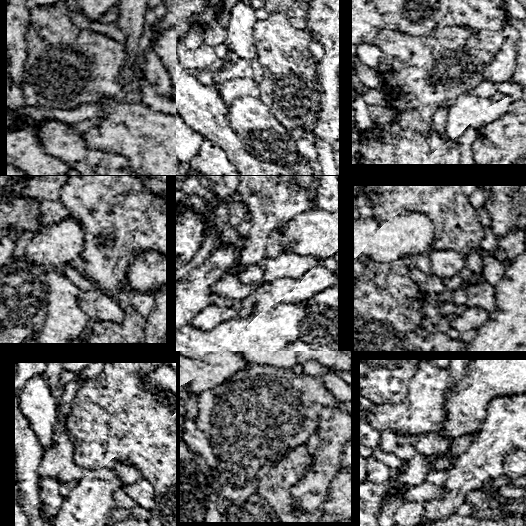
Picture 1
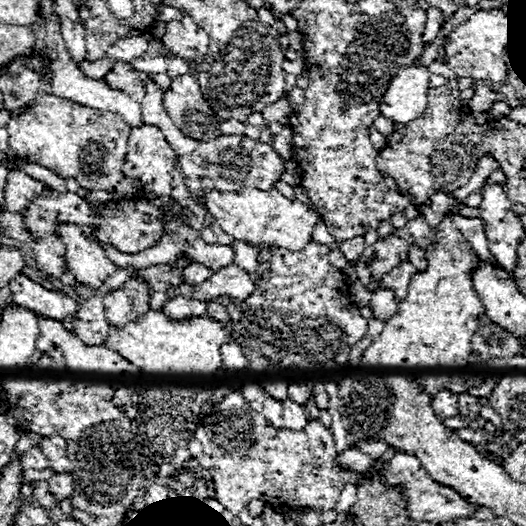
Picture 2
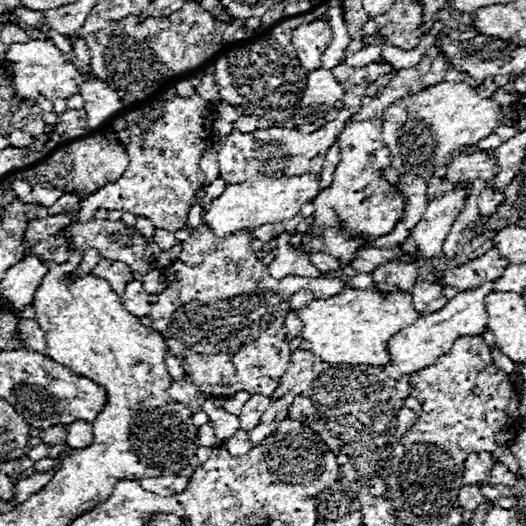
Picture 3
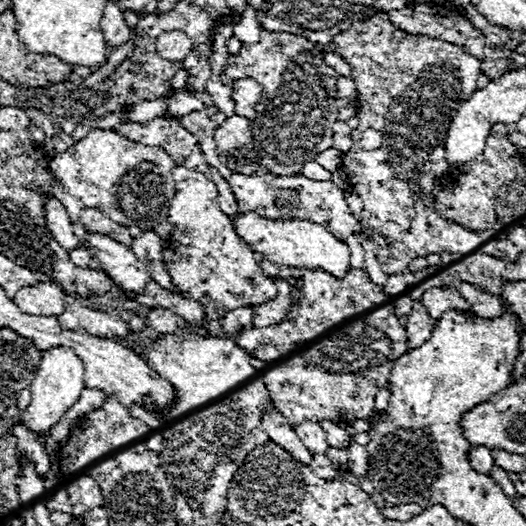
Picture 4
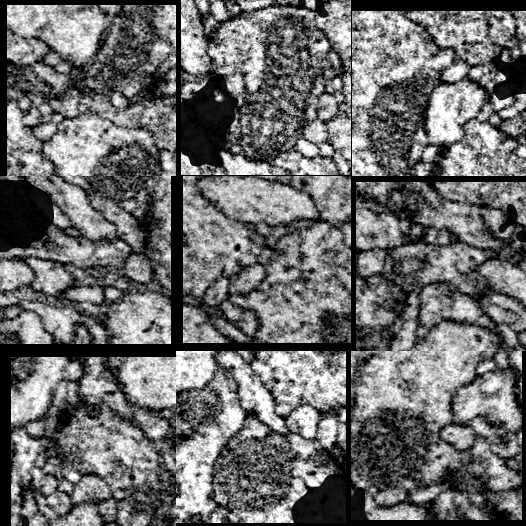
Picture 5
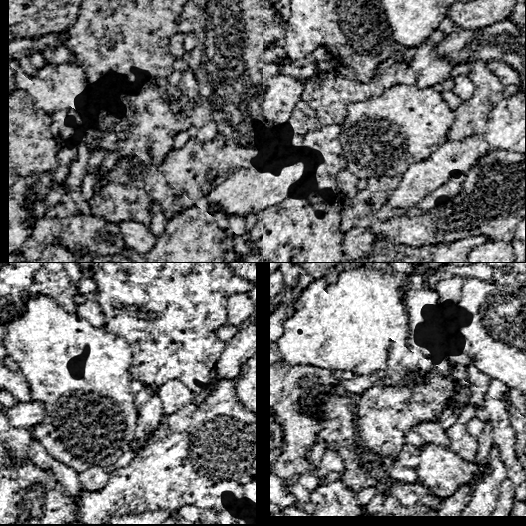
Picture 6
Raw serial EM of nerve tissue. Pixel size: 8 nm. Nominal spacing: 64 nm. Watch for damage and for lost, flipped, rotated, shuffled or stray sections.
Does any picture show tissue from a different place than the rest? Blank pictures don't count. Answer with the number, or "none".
none

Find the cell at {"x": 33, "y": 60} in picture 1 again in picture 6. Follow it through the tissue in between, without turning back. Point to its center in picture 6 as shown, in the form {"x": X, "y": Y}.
{"x": 496, "y": 4}

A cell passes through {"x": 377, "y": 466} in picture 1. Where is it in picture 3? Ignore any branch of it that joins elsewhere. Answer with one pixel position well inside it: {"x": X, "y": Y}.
{"x": 238, "y": 445}

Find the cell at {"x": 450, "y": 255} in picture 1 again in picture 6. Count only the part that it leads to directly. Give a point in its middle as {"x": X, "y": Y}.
{"x": 136, "y": 236}

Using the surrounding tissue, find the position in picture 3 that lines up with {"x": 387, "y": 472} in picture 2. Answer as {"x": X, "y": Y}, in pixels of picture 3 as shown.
{"x": 144, "y": 498}

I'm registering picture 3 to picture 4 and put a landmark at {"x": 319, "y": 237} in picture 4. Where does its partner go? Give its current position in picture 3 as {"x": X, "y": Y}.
{"x": 242, "y": 192}

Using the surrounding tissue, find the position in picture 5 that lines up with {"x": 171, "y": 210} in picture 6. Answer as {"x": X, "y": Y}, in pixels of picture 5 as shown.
{"x": 335, "y": 221}

